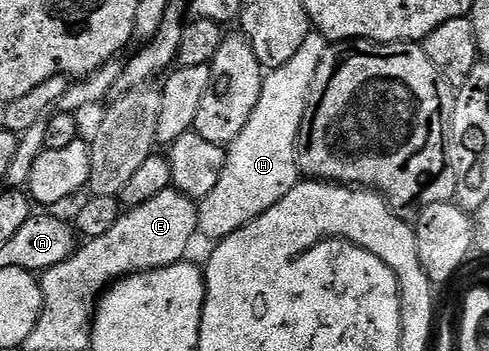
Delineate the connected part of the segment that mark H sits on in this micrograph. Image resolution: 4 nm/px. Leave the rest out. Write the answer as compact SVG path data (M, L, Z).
M315 30L309 31L302 47L298 49L298 54L294 54L294 58L286 62L286 66L278 66L265 75L262 94L258 98L258 106L254 106L254 114L250 114L250 122L246 122L242 134L238 134L236 141L227 145L228 157L222 170L222 178L218 178L218 186L214 186L214 190L210 190L210 194L206 194L206 198L199 201L198 232L201 237L204 235L206 239L212 240L211 242L226 239L230 234L242 230L248 223L254 222L258 214L266 214L270 206L282 202L282 198L286 198L286 194L290 194L290 190L294 190L294 186L301 183L302 173L296 165L296 143L302 118L306 114L312 79L314 74L318 74L318 66L329 47L330 42L327 38Z

